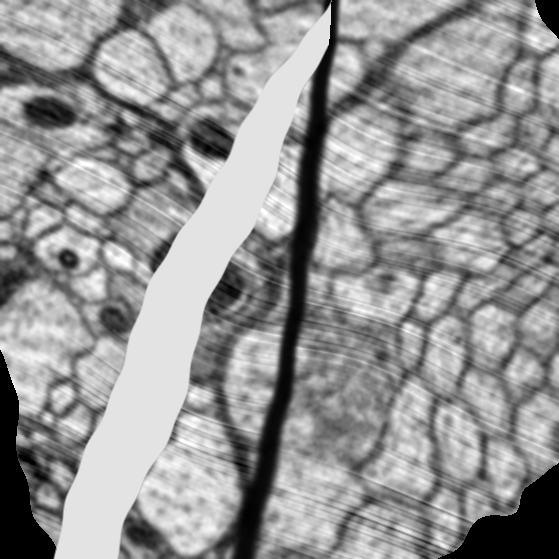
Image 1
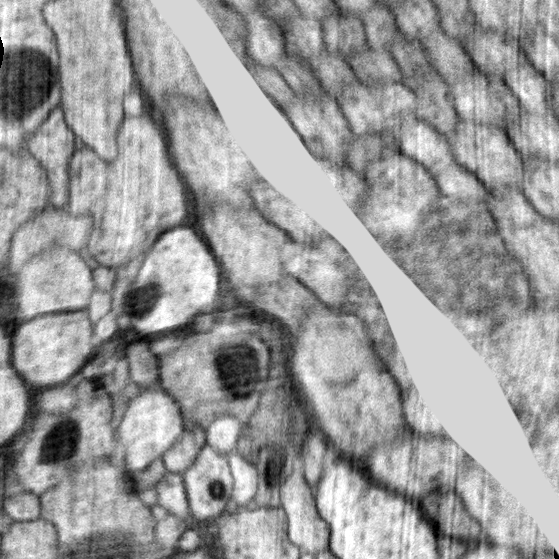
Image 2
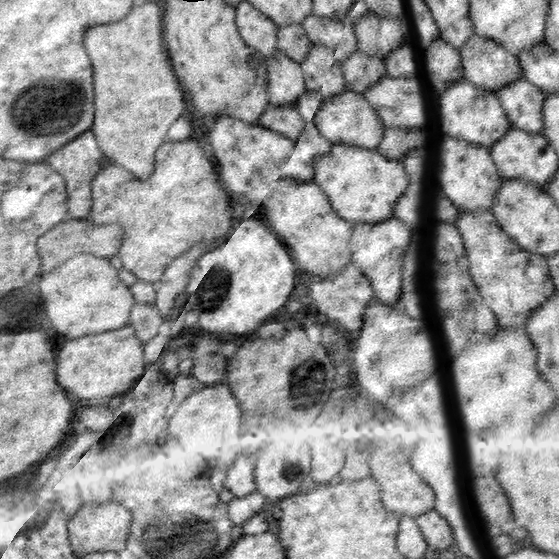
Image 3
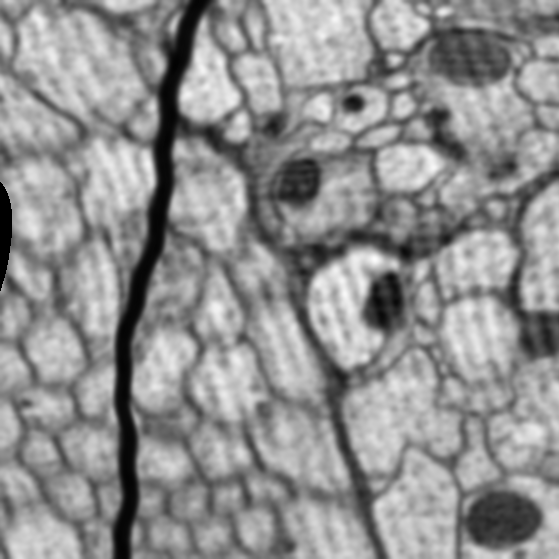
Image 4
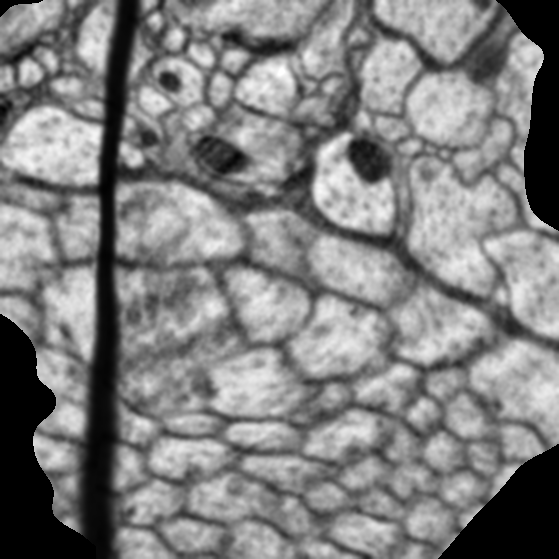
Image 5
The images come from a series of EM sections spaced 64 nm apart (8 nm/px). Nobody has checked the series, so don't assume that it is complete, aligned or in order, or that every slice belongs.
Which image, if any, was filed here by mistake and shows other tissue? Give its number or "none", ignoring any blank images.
none

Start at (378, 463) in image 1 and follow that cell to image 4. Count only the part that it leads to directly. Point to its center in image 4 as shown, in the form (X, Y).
(88, 281)

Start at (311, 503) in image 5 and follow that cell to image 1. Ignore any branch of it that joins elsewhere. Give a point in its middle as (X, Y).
(530, 256)

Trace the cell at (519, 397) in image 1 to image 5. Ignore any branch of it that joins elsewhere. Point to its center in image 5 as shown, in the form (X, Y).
(188, 537)

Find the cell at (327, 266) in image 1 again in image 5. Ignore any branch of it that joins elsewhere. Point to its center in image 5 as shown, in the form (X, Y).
(342, 341)

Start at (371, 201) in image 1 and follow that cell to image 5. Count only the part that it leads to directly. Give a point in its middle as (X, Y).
(395, 387)

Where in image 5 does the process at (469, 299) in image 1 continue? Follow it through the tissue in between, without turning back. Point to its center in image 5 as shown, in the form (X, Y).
(286, 471)

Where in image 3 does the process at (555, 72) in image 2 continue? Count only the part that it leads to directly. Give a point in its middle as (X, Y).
(552, 74)

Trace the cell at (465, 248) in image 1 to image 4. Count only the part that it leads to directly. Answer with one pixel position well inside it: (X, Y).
(152, 460)

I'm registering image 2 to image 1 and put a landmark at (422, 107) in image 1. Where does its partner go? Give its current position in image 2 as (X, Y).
(191, 91)

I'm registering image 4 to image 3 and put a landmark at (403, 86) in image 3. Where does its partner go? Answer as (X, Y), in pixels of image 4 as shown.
(154, 471)

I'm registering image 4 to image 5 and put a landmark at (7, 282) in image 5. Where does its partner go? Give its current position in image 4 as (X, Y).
(72, 110)

